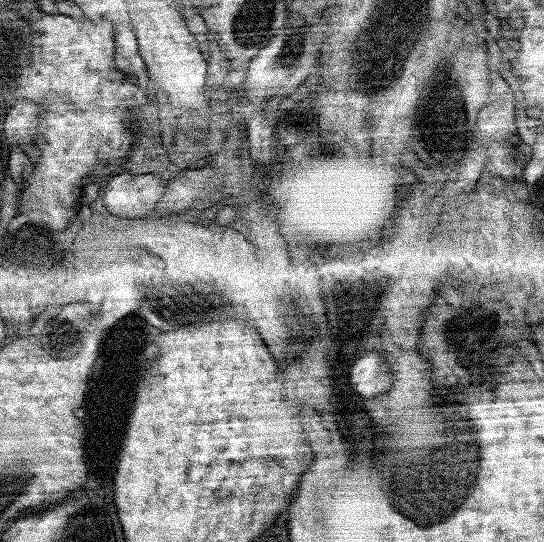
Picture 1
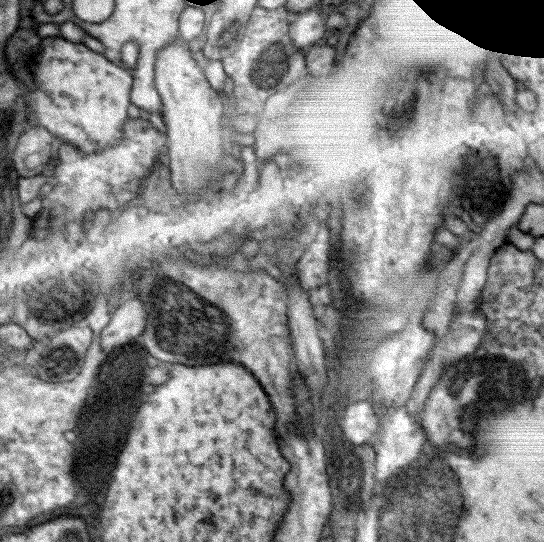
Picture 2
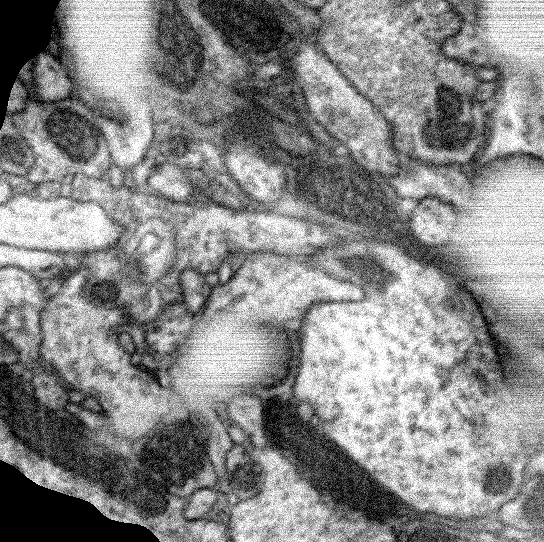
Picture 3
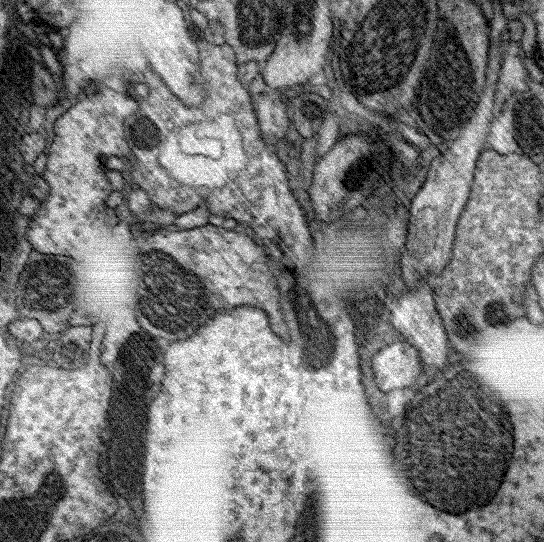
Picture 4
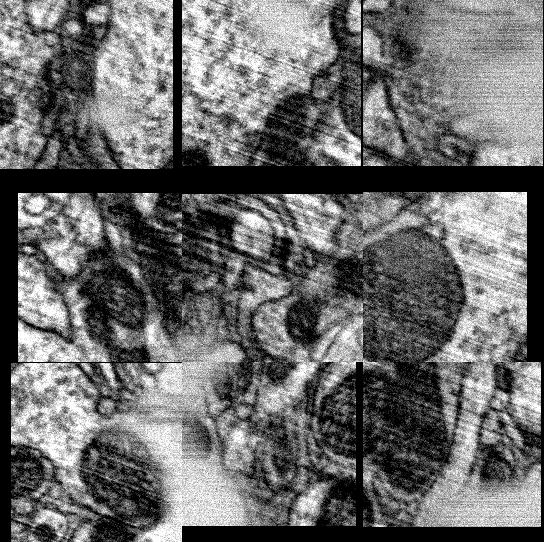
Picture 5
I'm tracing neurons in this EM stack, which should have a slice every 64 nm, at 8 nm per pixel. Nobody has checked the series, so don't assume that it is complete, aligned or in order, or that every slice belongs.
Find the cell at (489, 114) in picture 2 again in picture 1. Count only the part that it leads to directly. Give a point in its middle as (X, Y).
(476, 37)

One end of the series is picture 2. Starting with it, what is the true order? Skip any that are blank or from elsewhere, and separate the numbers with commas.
2, 1, 3, 4, 5

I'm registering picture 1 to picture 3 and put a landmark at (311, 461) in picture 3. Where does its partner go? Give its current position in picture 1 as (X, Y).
(105, 382)

